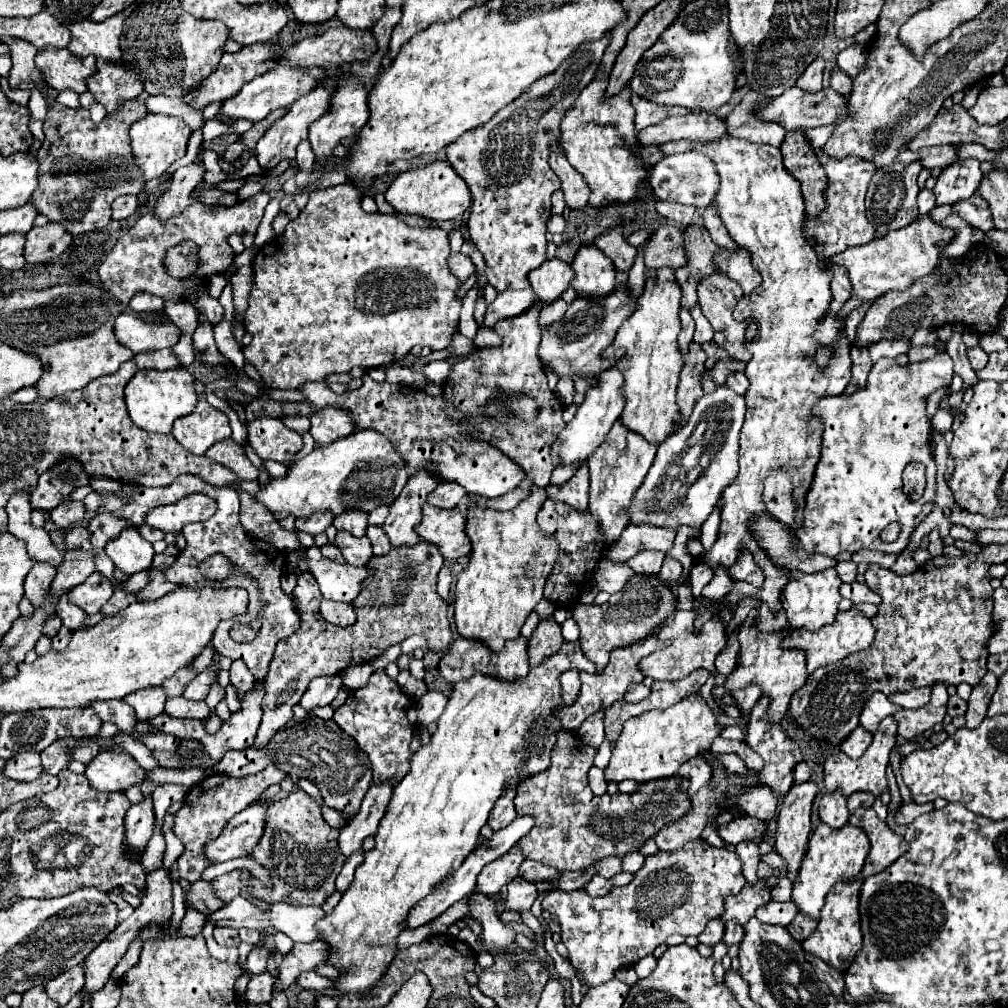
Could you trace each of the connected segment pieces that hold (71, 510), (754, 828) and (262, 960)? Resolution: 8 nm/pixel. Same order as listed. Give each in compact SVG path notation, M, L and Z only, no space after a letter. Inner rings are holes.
M67 502L67 504L61 504L55 510L51 510L49 516L59 530L67 530L75 522L83 522L85 506L83 506L83 502Z
M741 816L733 818L725 826L717 826L717 834L727 842L737 846L743 840L759 840L767 832L767 822L751 818L751 816Z
M253 948L251 950L251 954L245 960L245 972L247 972L247 976L257 976L257 974L265 972L267 954L269 954L267 948Z

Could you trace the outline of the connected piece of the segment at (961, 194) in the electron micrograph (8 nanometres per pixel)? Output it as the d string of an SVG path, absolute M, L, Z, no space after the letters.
M959 160L947 166L937 178L937 186L933 188L935 204L955 204L959 200L971 198L983 178L979 168L979 160Z

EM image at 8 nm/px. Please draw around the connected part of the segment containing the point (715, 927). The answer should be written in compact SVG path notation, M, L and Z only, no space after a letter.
M715 918L715 920L711 920L707 924L707 928L703 930L703 934L699 936L699 942L707 944L707 946L715 946L717 942L721 942L723 930L725 930L725 924L721 922L721 918Z

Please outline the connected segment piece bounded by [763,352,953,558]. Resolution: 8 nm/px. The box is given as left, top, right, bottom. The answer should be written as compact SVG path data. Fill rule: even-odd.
M941 352L929 360L917 362L917 364L907 364L899 366L895 360L881 358L877 364L873 364L869 372L869 382L863 390L857 390L855 394L839 394L839 396L825 396L819 400L819 404L813 406L811 414L823 420L823 452L821 460L815 470L815 478L811 484L811 490L807 492L807 504L805 504L805 518L803 526L795 526L795 502L793 502L793 486L791 486L791 476L785 470L771 470L771 474L765 480L763 488L763 502L767 506L767 512L779 520L785 526L791 526L795 530L799 542L807 552L817 552L825 556L837 556L843 550L857 552L863 548L869 550L879 550L879 552L893 552L899 554L907 548L909 536L913 534L913 520L921 512L923 504L935 502L935 460L933 460L933 444L931 444L931 424L925 416L925 404L927 398L939 390L947 388L953 378L953 362L947 352ZM911 462L921 462L925 464L925 476L927 476L927 486L923 496L913 502L903 494L903 482L901 474L907 464ZM899 522L901 532L899 538L891 544L885 544L881 540L881 532L887 524Z

